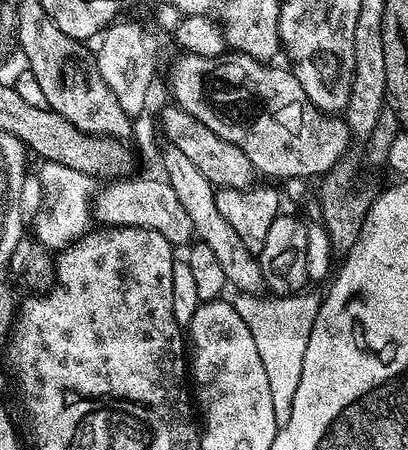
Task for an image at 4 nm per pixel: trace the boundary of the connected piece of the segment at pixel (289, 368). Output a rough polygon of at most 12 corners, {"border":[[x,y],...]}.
{"border":[[321,297],[230,302],[262,357],[277,428],[290,422]]}

